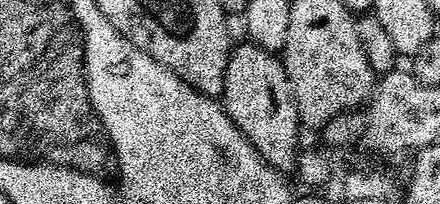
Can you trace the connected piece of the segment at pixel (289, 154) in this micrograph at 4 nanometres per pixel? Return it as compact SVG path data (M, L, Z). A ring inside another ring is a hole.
M251 44L237 45L232 51L232 57L226 64L226 76L224 77L224 92L222 105L230 120L241 132L244 139L260 154L262 160L266 160L275 170L288 172L296 165L298 149L296 145L300 142L300 130L302 123L300 114L296 111L296 101L290 88L290 80L284 71L284 63L279 57L262 48Z

